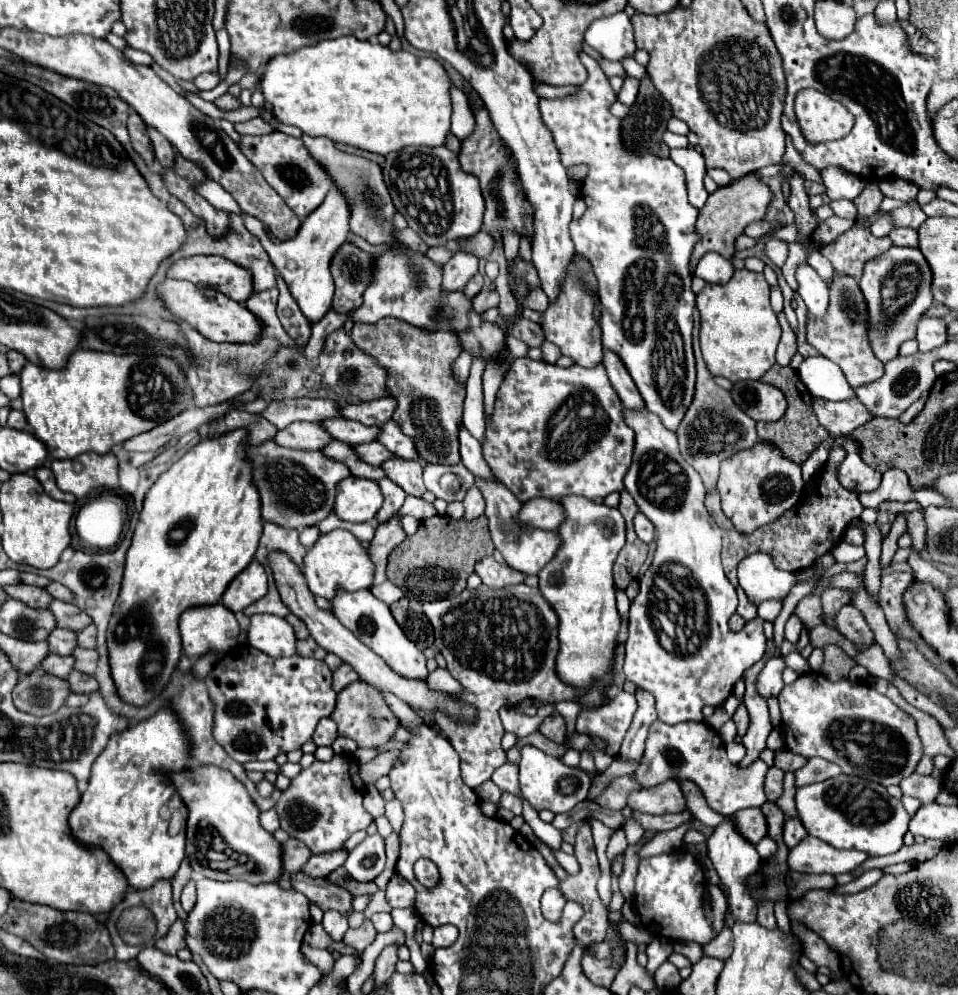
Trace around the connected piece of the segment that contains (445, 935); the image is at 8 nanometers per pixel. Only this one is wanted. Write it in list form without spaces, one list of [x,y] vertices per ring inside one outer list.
[[[438,926],[438,928],[434,928],[434,940],[432,940],[432,944],[436,948],[444,948],[444,946],[454,944],[456,936],[458,936],[458,930],[454,926]]]

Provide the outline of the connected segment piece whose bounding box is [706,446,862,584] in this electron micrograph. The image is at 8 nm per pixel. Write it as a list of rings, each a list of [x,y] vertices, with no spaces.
[[[834,446],[830,450],[830,456],[826,460],[826,464],[822,466],[822,470],[818,472],[818,476],[814,478],[812,488],[804,490],[798,506],[794,506],[794,512],[786,512],[784,516],[780,516],[780,520],[766,524],[758,530],[754,530],[752,534],[742,534],[734,528],[734,524],[726,518],[726,514],[720,510],[720,498],[718,498],[718,490],[712,488],[706,492],[706,508],[708,512],[714,516],[716,524],[722,528],[722,540],[724,540],[724,548],[722,548],[722,564],[724,564],[724,572],[726,578],[730,580],[730,584],[736,584],[736,566],[740,560],[744,560],[748,554],[754,552],[764,552],[770,554],[774,560],[774,566],[778,570],[788,572],[800,572],[810,568],[820,556],[824,556],[826,552],[830,552],[844,536],[848,524],[862,514],[862,504],[858,500],[856,492],[846,490],[840,482],[838,482],[838,466],[842,464],[846,456],[846,450],[842,446]]]

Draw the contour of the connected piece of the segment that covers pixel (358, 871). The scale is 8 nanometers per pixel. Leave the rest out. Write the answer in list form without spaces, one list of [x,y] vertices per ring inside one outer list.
[[[374,834],[368,836],[354,850],[350,850],[344,866],[352,878],[360,882],[372,882],[384,870],[384,864],[386,864],[384,838],[380,834]]]

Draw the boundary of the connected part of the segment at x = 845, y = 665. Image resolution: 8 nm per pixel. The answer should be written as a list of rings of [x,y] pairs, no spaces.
[[[826,644],[824,646],[824,664],[822,672],[830,680],[842,680],[848,678],[850,668],[854,666],[854,660],[836,644]]]

